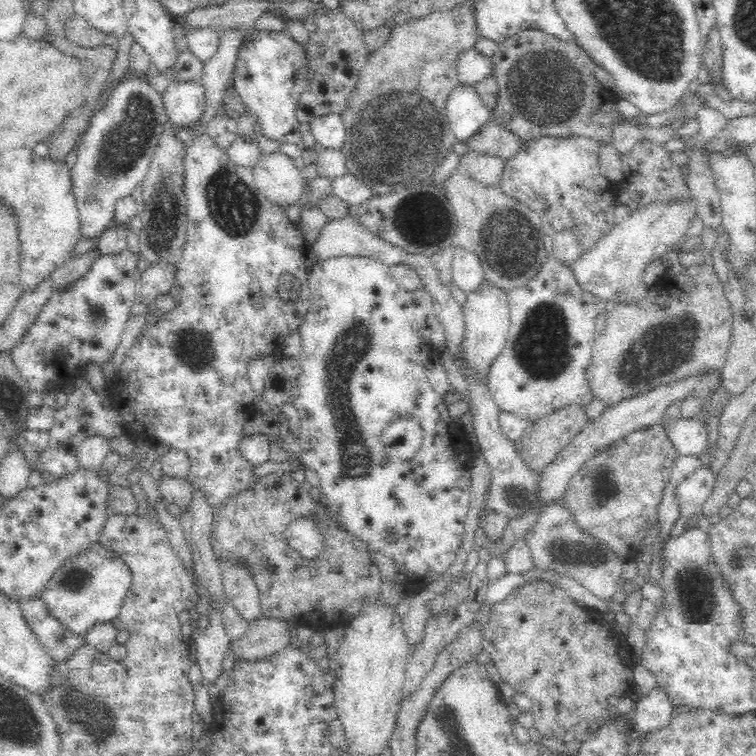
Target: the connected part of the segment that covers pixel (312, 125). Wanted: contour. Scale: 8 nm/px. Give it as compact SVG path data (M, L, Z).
M321 114L311 117L308 127L315 138L317 147L339 150L342 148L346 129L340 115Z

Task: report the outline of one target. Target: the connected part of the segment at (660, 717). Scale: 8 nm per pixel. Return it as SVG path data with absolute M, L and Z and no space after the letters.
M657 684L656 687L641 694L635 701L631 718L633 720L633 733L650 732L658 730L670 722L673 704L668 691Z

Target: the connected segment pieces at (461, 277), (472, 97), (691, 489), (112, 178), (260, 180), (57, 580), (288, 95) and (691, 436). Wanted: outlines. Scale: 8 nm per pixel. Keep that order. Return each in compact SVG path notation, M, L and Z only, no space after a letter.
M457 244L452 252L451 273L454 284L465 293L478 288L485 278L480 259L475 252L470 252Z
M462 82L453 88L445 109L449 127L458 141L467 141L491 119L475 87Z
M706 463L686 474L675 492L678 519L690 521L693 516L698 515L702 502L710 495L714 484L715 472Z
M126 76L114 90L110 91L107 103L90 117L89 126L81 132L76 144L76 162L69 169L70 187L78 211L78 238L98 240L110 226L115 226L115 208L118 199L132 194L134 188L143 181L150 159L156 149L162 124L168 121L163 98L149 84Z
M280 151L271 154L262 153L256 166L251 169L251 173L256 188L273 205L286 207L302 200L306 178L300 168L294 165L294 160L290 156L286 156Z
M97 539L88 548L80 548L62 560L34 596L42 600L50 614L68 630L84 637L94 624L119 618L132 581L132 571L123 556Z
M260 31L255 41L242 46L236 59L232 85L243 103L258 117L262 133L280 144L301 145L301 126L294 114L302 90L307 86L305 49L283 34Z
M666 417L663 428L667 431L670 442L679 455L708 460L708 433L706 424L700 420L681 419L672 422Z

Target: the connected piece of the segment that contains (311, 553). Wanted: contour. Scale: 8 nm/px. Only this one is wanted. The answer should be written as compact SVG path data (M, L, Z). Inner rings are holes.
M308 516L290 522L286 529L286 540L306 558L314 558L322 550L322 533L316 522Z

